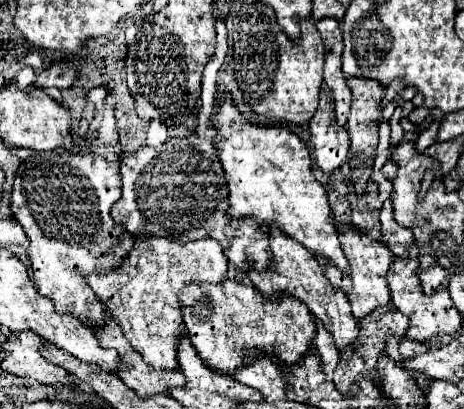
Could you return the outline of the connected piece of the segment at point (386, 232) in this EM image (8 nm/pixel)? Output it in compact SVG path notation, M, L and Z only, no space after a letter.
M387 200L381 208L381 236L383 236L383 242L387 244L387 248L395 256L407 258L407 252L413 246L413 232L395 222L391 200Z

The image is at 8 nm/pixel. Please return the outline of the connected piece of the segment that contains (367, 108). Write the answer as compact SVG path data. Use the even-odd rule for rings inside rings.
M347 78L347 86L353 92L353 102L351 102L351 114L349 114L349 122L347 122L347 132L351 138L351 148L349 148L349 168L351 168L351 182L353 188L357 192L357 196L361 196L365 192L365 186L371 178L371 170L373 170L373 158L375 158L375 148L377 148L377 118L379 118L379 104L381 98L385 94L385 88L381 88L379 82L375 80L367 80L367 78Z

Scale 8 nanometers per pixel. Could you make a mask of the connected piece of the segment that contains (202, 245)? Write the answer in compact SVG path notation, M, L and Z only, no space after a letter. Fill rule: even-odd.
M149 238L135 242L121 268L103 274L89 274L87 282L147 364L159 370L179 370L177 346L185 336L179 292L191 282L223 282L227 280L227 268L229 260L215 240L175 244L169 238Z

